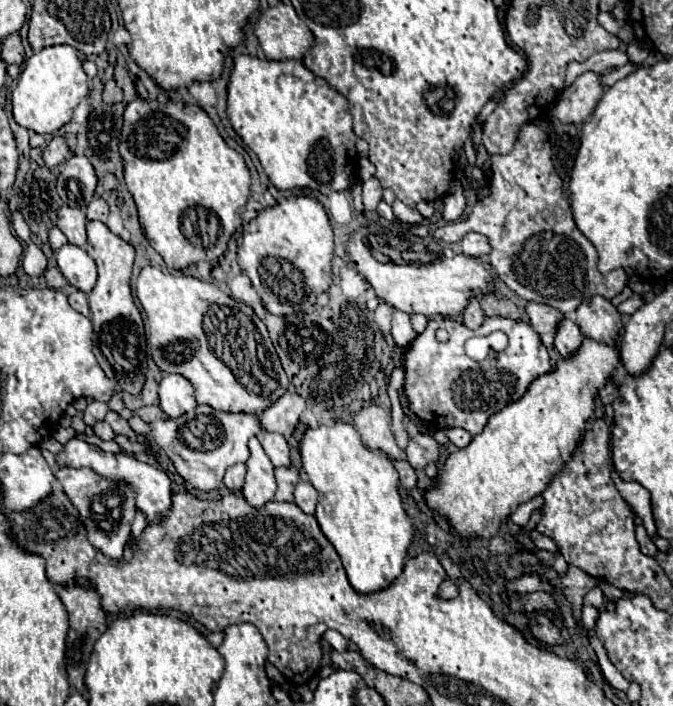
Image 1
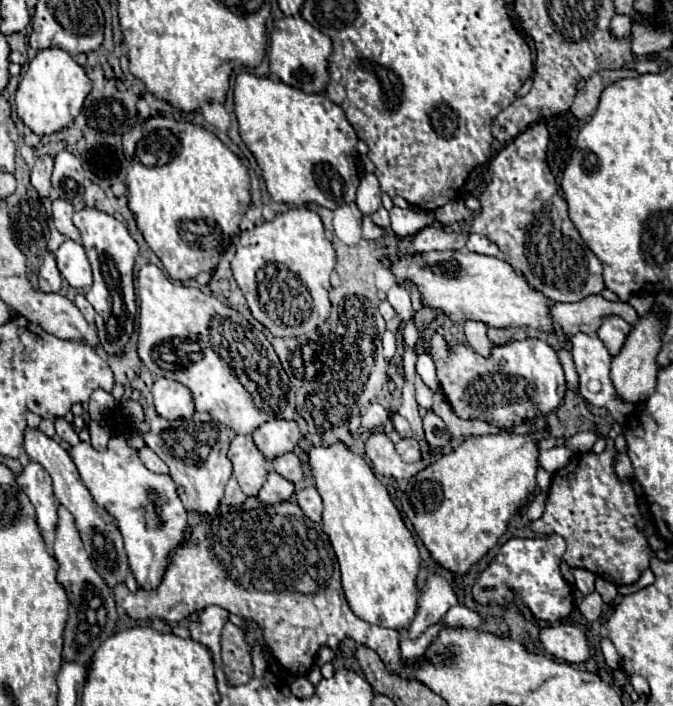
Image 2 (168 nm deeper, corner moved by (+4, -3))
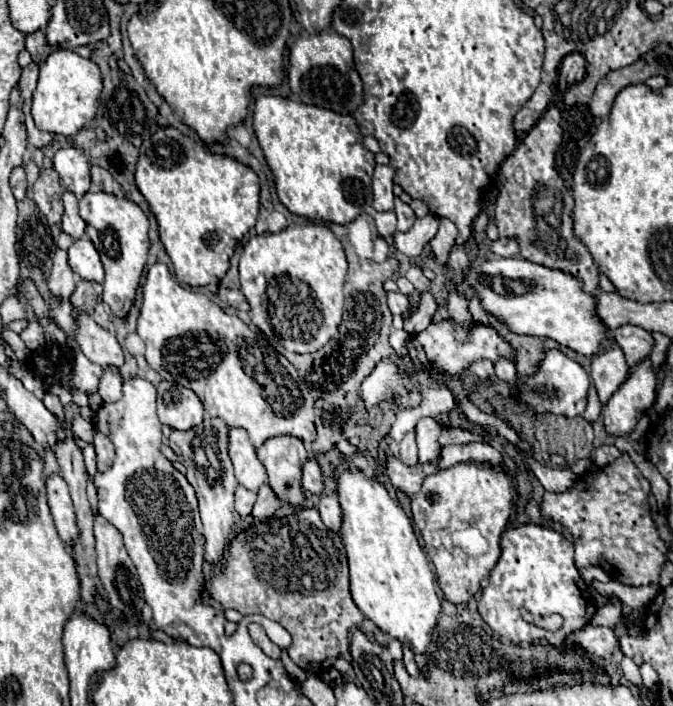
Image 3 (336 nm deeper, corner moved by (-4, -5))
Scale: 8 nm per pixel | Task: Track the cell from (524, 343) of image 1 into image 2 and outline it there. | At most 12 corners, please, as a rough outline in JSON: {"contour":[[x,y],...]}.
{"contour":[[430,339],[442,393],[460,419],[510,427],[544,417],[566,393],[540,339],[490,357]]}

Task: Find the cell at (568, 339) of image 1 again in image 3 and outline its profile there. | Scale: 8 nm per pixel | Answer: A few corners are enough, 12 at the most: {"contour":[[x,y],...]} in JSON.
{"contour":[[618,345],[594,355],[592,375],[606,403],[630,375]]}

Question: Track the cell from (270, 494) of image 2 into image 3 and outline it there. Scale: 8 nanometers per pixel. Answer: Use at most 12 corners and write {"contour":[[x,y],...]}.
{"contour":[[264,483],[252,509],[254,519],[268,519],[280,499]]}

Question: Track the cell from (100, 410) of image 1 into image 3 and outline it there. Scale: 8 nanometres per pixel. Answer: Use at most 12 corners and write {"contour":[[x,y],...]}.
{"contour":[[104,371],[98,393],[104,403],[122,397],[120,373]]}

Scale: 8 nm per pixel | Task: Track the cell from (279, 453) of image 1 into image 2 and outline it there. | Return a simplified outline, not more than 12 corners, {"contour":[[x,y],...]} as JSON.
{"contour":[[294,453],[274,457],[272,469],[292,483],[302,481],[300,461]]}

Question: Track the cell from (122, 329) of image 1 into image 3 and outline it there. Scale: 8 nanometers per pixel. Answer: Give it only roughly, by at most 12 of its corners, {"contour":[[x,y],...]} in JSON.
{"contour":[[88,191],[78,203],[106,269],[102,301],[124,317],[148,257],[134,201]]}

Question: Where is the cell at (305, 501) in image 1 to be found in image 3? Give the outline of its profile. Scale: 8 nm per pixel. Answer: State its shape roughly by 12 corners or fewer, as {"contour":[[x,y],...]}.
{"contour":[[322,495],[318,511],[334,533],[342,527],[342,509],[336,495]]}

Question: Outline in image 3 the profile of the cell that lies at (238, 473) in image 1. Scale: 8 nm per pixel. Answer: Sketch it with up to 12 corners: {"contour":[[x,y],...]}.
{"contour":[[238,485],[236,511],[250,515],[256,493]]}

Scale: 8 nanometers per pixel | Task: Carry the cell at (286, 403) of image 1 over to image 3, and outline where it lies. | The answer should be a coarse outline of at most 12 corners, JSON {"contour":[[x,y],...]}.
{"contour":[[272,437],[258,451],[268,485],[282,503],[300,505],[298,437]]}

